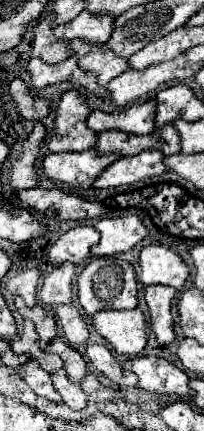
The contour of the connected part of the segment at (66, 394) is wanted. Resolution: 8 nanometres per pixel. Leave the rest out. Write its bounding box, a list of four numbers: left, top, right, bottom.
[51,370,87,410]

